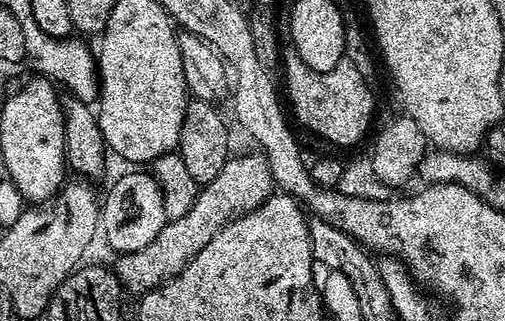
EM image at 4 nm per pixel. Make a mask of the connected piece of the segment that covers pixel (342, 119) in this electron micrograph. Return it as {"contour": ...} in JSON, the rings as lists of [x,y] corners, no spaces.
{"contour":[[[285,40],[279,50],[279,64],[282,69],[284,67],[284,85],[288,88],[286,101],[291,116],[296,116],[310,132],[317,133],[322,140],[329,141],[332,145],[358,144],[372,125],[373,88],[369,81],[362,79],[358,67],[345,59],[330,71],[319,73],[302,63],[292,40]]]}

